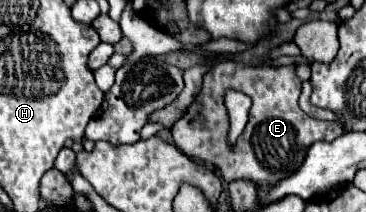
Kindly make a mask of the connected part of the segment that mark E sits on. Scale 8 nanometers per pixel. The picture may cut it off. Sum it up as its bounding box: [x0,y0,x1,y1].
[174,60,344,184]

